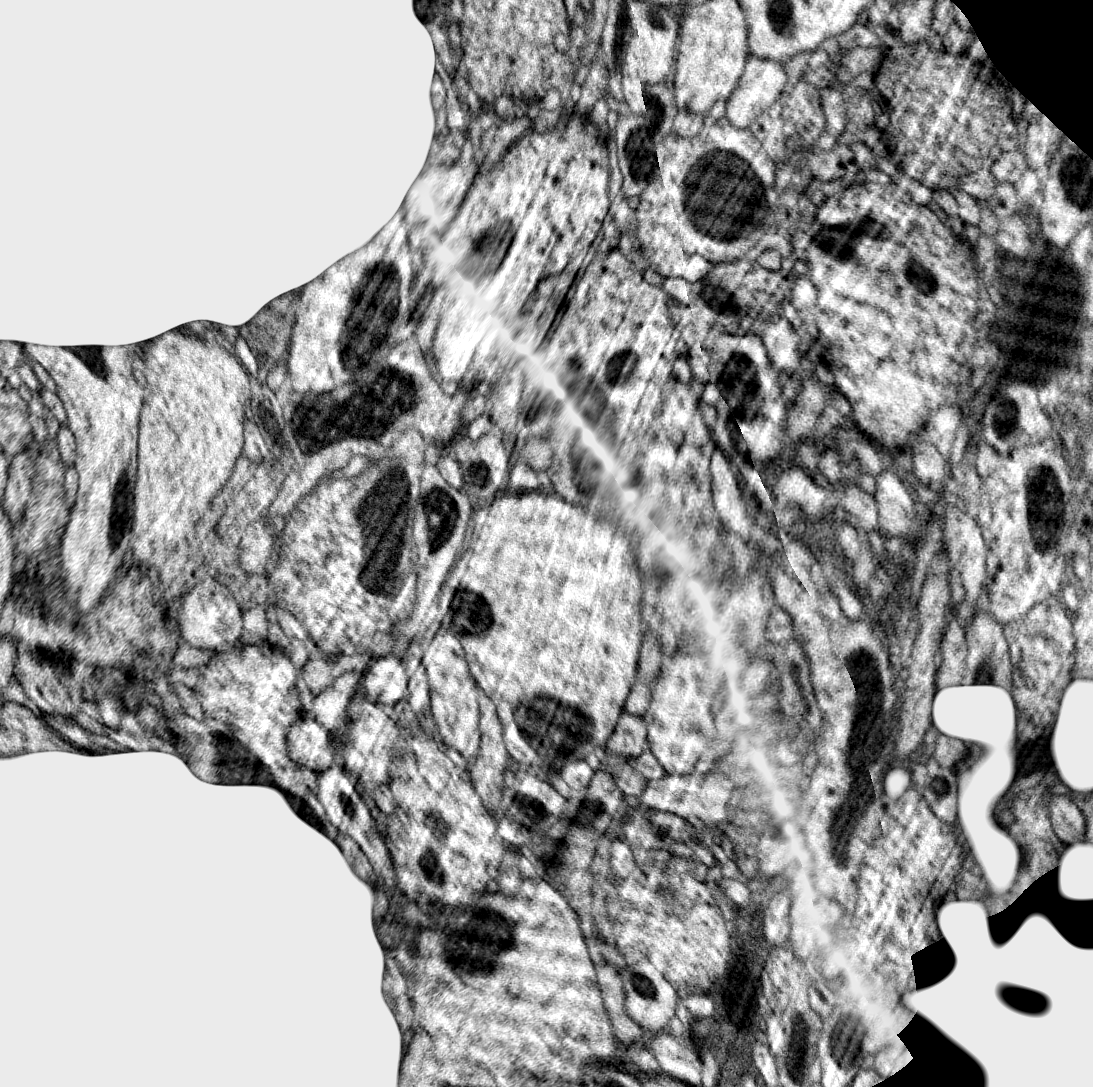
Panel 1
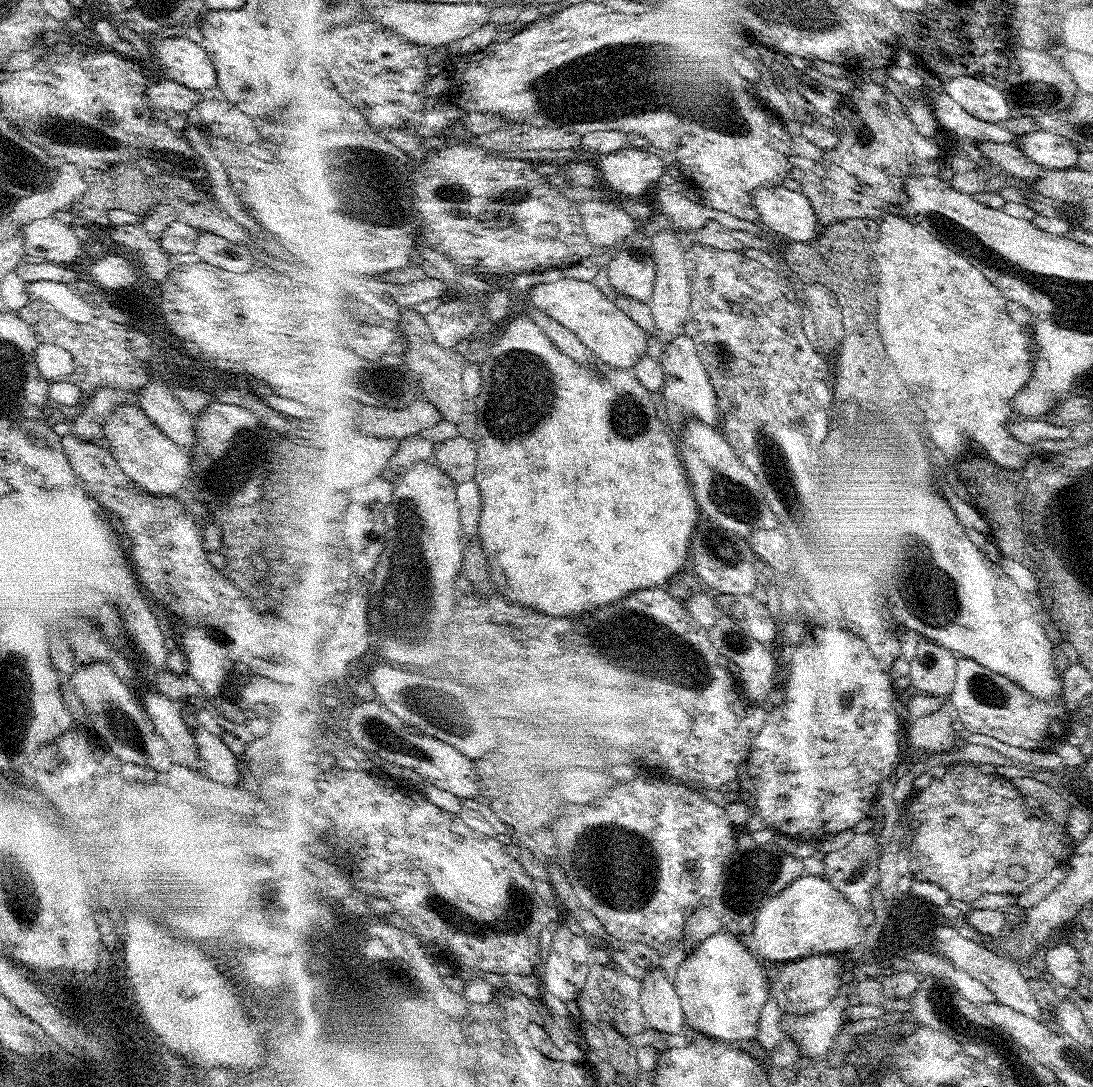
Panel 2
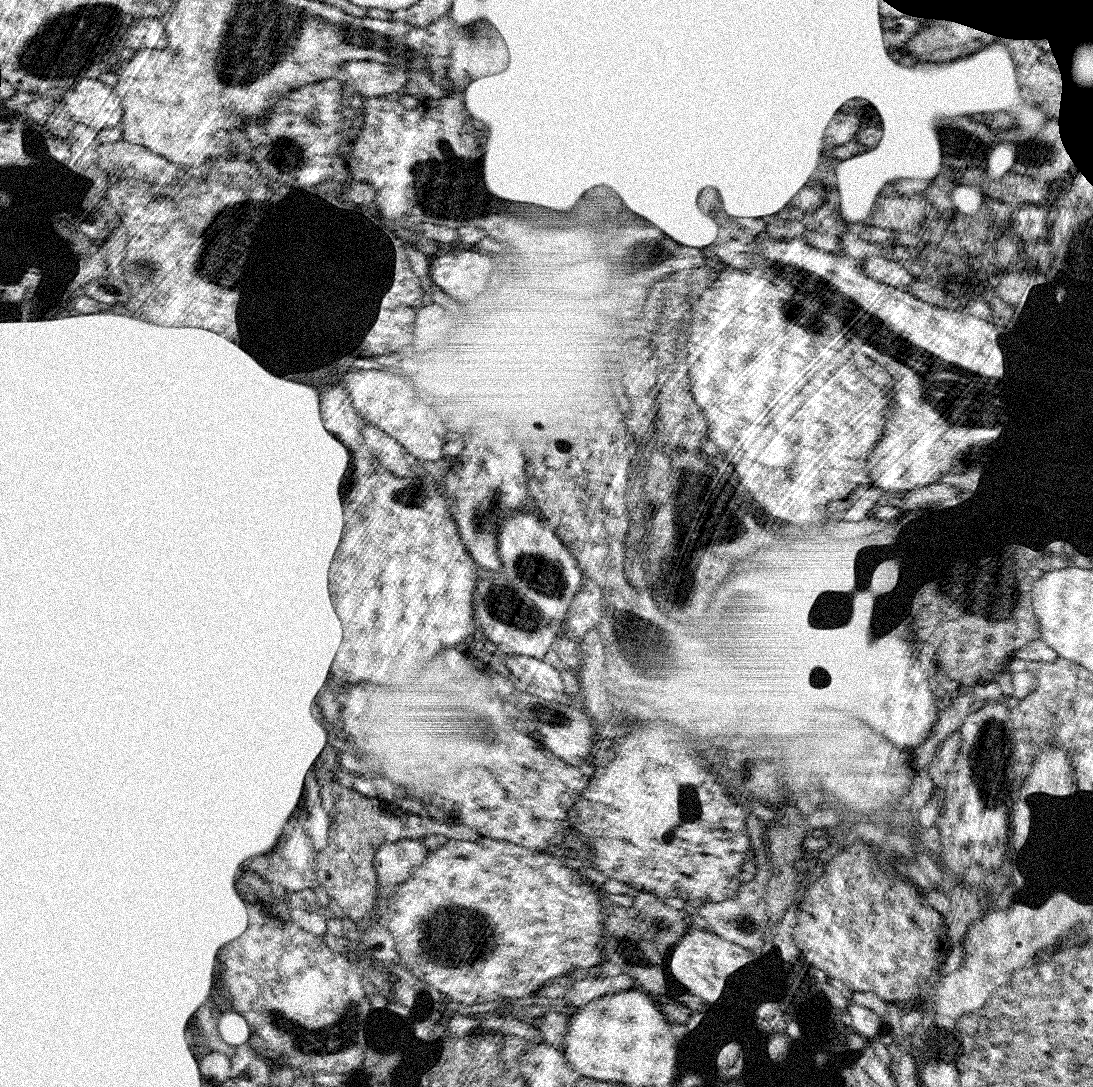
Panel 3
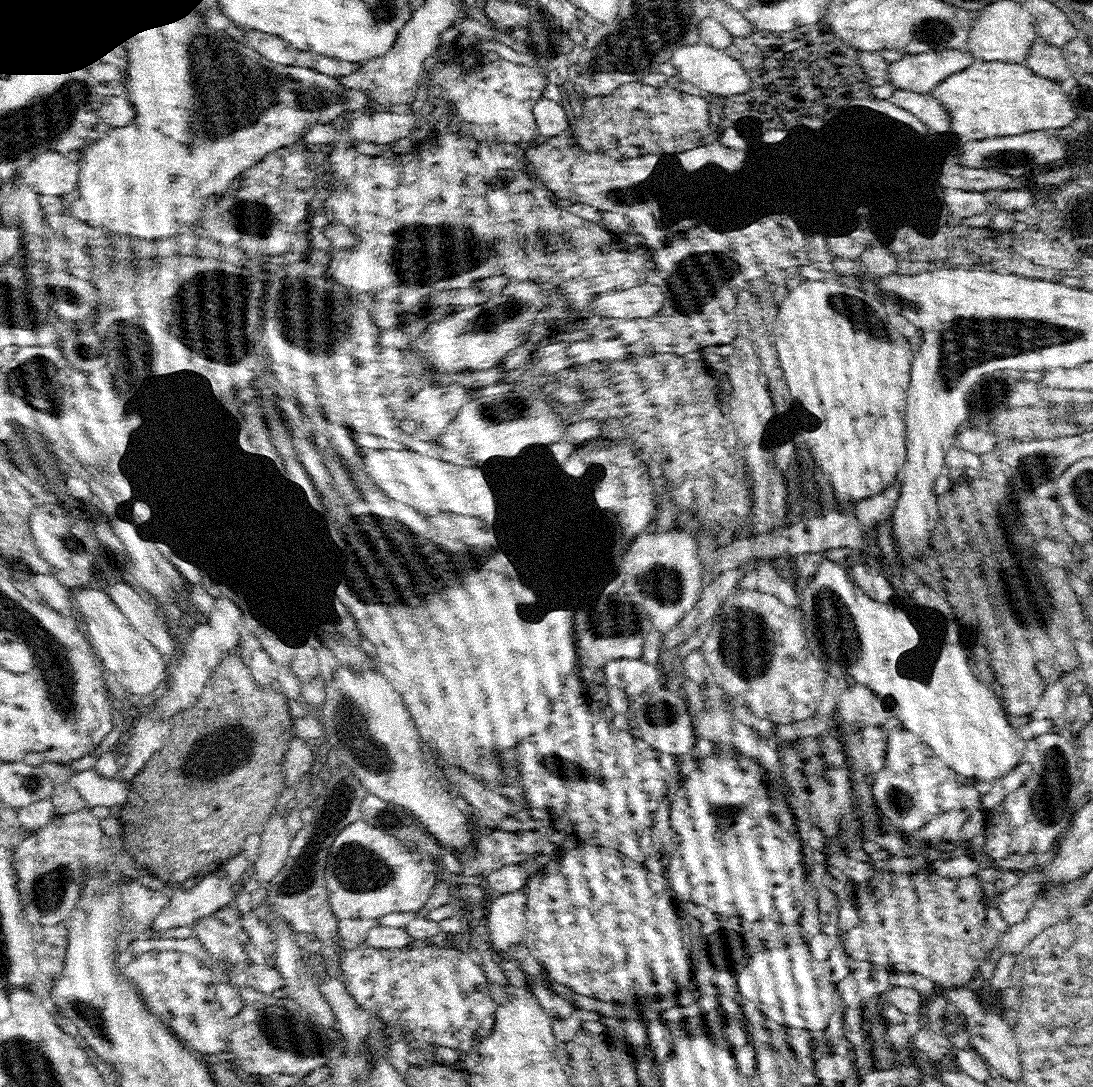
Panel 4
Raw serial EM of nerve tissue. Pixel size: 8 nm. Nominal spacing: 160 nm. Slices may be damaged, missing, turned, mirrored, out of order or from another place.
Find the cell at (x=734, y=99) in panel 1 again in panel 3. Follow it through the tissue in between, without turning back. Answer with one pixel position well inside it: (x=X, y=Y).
(x=545, y=1066)

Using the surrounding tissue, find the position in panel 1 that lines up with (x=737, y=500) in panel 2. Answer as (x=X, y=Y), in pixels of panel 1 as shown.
(x=439, y=500)

